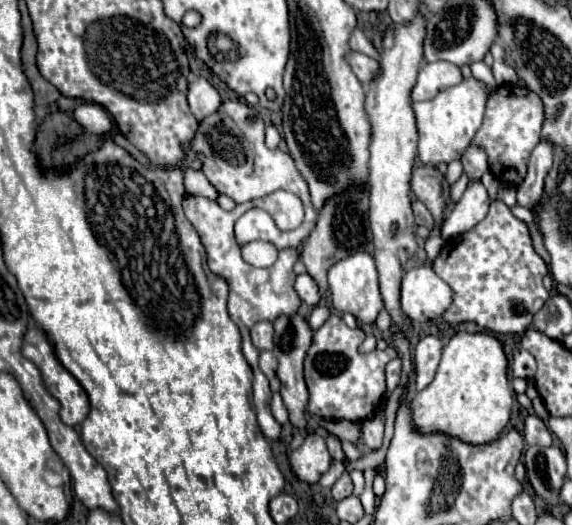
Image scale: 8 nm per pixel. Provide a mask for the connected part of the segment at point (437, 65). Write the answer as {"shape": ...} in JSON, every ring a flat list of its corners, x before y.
{"shape":[[447,61,425,63,423,69,419,71,417,83,411,91,411,101,433,99,439,91,461,83,461,79,463,79,461,69,453,63,447,63]]}

